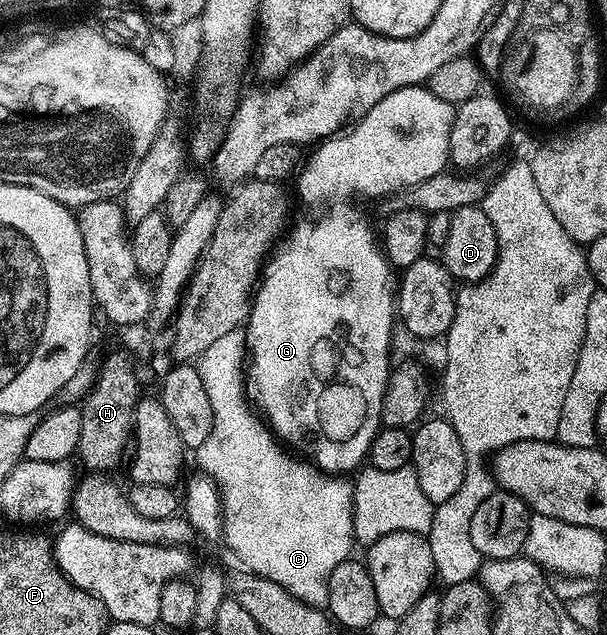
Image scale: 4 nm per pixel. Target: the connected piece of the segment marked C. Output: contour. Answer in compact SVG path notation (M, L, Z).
M239 330L218 337L210 349L201 353L198 366L202 385L210 397L210 406L214 408L214 429L210 429L210 437L206 437L204 444L195 448L194 455L200 462L199 470L211 476L219 487L224 512L223 542L228 542L229 549L248 566L245 568L251 574L282 585L282 589L306 605L324 609L328 605L330 573L353 554L353 484L346 483L342 477L327 477L315 466L292 463L288 456L280 453L281 448L262 425L260 428L257 416L246 402L246 375L242 370L245 357L246 339Z

